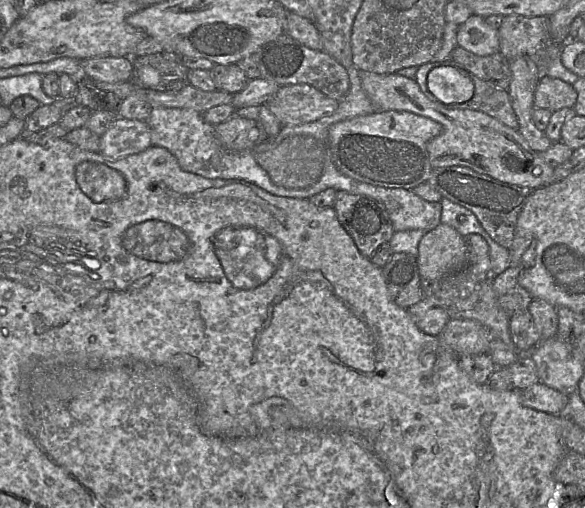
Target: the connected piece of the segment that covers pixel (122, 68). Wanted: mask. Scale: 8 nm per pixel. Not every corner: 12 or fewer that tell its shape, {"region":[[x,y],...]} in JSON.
{"region":[[133,57],[81,61],[82,76],[110,84],[130,81]]}

